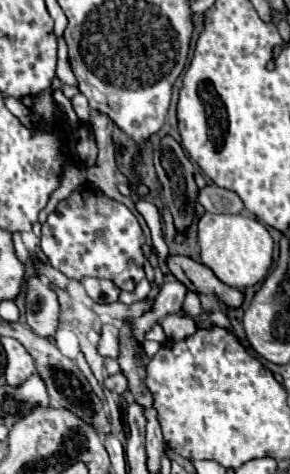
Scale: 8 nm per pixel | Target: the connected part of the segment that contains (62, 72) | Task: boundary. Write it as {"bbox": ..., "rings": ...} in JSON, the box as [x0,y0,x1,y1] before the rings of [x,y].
{"bbox":[57,37,77,85],"rings":[[[59,37],[59,61],[57,61],[57,77],[63,81],[63,83],[69,83],[69,85],[77,85],[77,79],[71,71],[71,65],[67,61],[67,45],[63,41],[63,37]]]}

